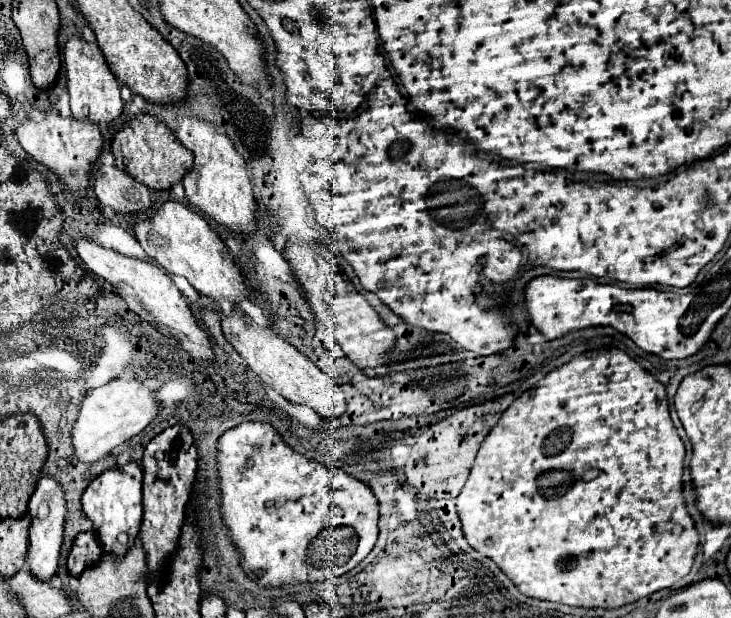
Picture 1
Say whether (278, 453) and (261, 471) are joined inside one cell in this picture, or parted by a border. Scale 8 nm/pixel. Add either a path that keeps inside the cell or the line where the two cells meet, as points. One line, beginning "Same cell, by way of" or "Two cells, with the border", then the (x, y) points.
Same cell, by way of (266, 459)

